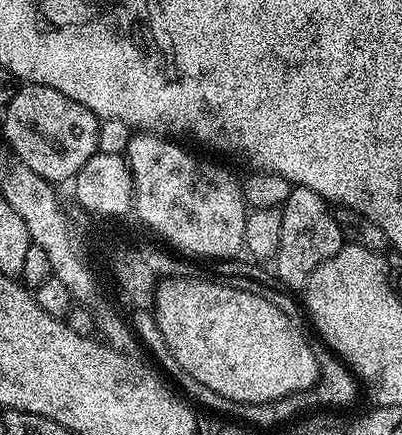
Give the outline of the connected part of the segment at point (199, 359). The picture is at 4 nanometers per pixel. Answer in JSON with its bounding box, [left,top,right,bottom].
[153,278,320,403]

